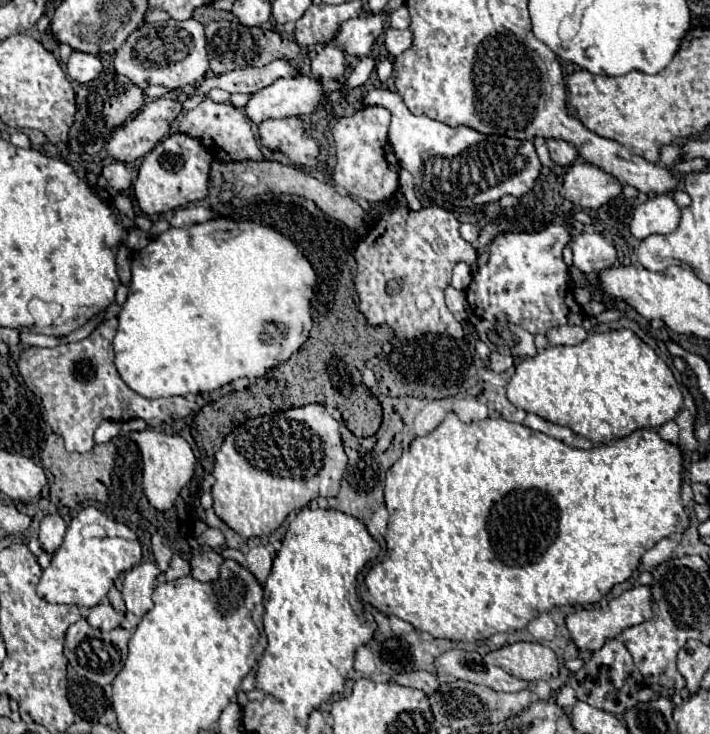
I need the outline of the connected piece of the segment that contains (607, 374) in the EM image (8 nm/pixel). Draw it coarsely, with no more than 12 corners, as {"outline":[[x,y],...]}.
{"outline":[[631,329],[523,359],[507,399],[595,445],[673,421]]}

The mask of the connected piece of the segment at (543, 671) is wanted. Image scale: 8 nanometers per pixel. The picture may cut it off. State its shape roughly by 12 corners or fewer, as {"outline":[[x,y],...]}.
{"outline":[[513,643],[485,655],[525,681],[559,675],[557,655],[541,643]]}

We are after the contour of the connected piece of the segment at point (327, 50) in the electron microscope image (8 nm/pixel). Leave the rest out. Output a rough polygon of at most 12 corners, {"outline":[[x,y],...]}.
{"outline":[[335,43],[311,61],[311,73],[323,79],[345,75],[345,53]]}

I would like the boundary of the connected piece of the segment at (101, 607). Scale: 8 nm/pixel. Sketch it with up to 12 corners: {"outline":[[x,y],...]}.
{"outline":[[107,599],[91,607],[91,627],[111,631],[119,627],[123,615]]}

